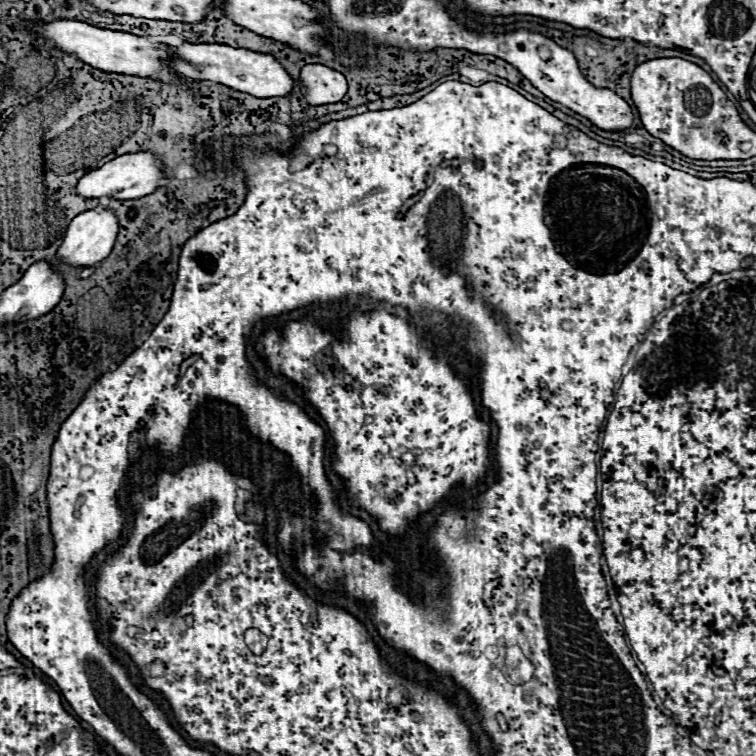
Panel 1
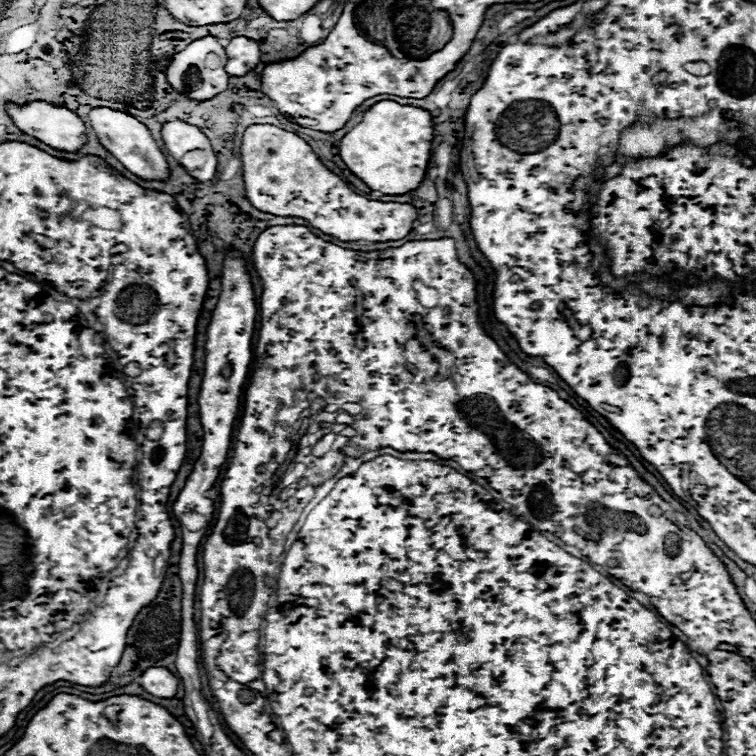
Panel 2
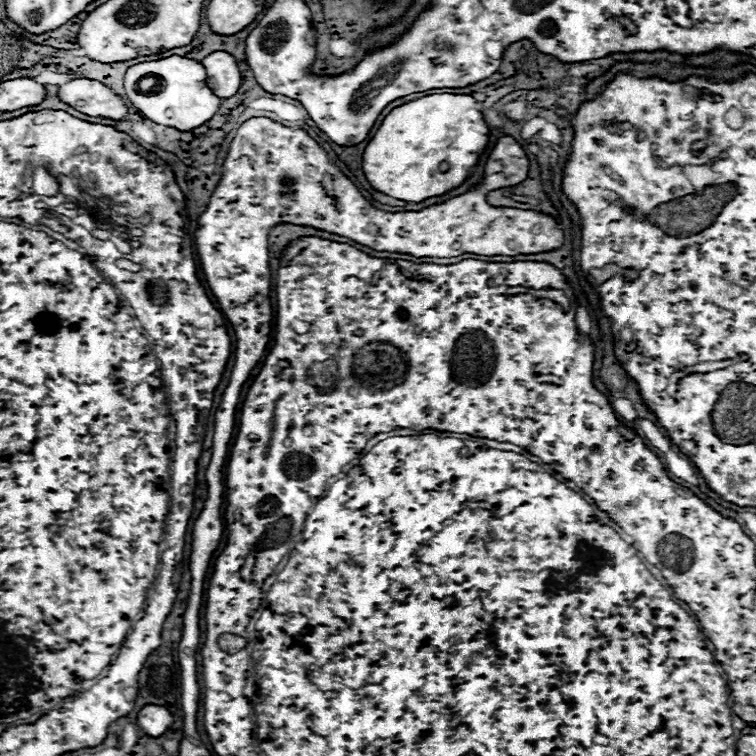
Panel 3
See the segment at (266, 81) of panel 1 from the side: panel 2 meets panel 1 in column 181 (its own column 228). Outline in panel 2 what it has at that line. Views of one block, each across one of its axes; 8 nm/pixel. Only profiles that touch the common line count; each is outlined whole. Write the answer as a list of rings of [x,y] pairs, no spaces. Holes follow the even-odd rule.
[[[246,36],[232,38],[230,44],[226,46],[226,54],[228,54],[226,70],[230,76],[248,74],[262,58],[258,42],[254,42],[252,38],[246,38]]]

